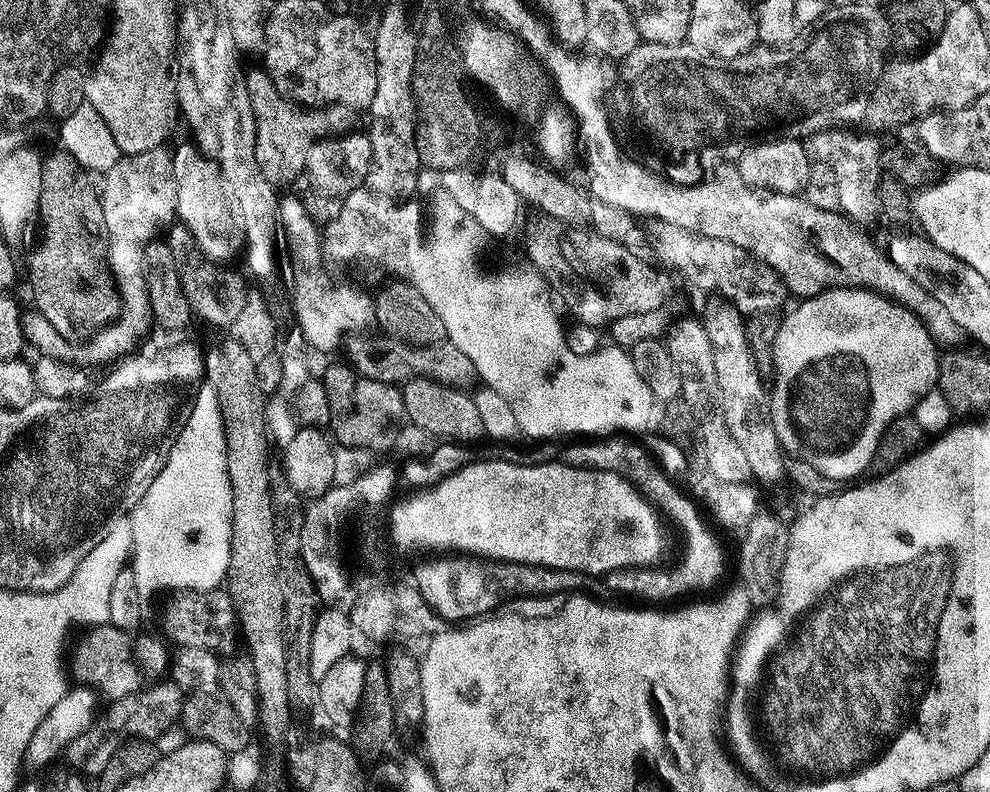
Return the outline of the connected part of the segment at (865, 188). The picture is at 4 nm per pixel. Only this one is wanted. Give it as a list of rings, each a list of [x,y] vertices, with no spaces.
[[[833,130],[819,132],[807,137],[806,147],[811,159],[815,162],[826,162],[834,174],[836,190],[834,200],[841,204],[843,215],[857,225],[872,224],[880,211],[880,181],[882,169],[880,167],[880,153],[882,144],[875,140],[877,137],[859,136],[856,130]]]

